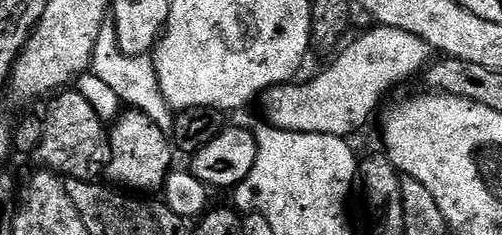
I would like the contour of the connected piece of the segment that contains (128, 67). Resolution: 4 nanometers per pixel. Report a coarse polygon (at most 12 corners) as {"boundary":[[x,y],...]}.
{"boundary":[[103,23],[89,69],[162,131],[174,114],[154,60],[133,58]]}

